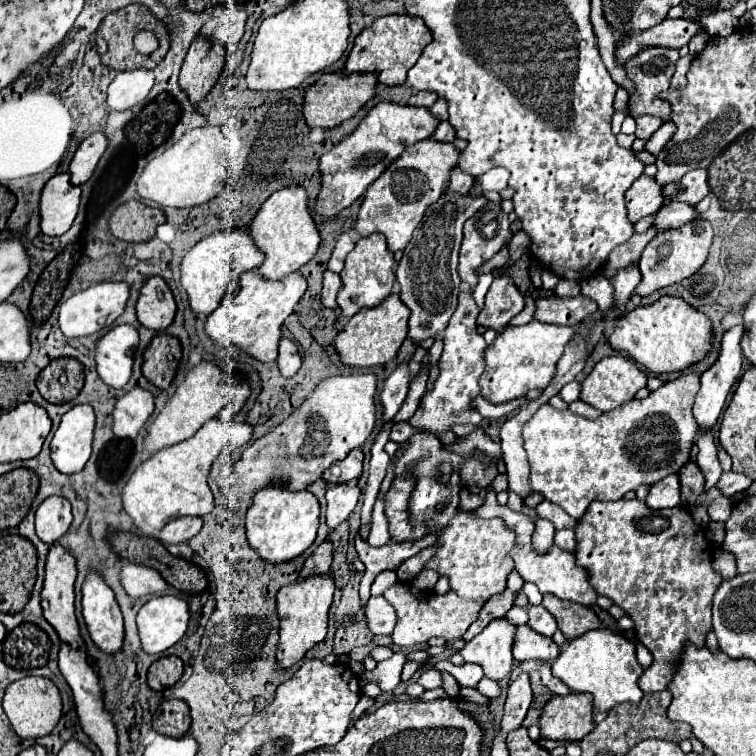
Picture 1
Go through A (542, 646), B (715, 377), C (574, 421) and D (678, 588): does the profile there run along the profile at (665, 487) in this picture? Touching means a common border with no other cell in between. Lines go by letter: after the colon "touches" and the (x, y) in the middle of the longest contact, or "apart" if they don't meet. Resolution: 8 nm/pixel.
A: apart
B: apart
C: touches (662, 478)
D: touches (659, 509)

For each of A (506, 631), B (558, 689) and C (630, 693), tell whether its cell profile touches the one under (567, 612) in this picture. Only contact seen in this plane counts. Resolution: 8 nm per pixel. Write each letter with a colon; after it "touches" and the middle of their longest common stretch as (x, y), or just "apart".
A: apart
B: apart
C: touches (584, 633)

